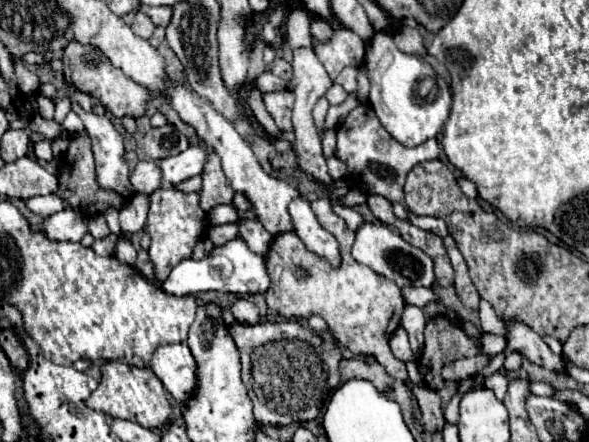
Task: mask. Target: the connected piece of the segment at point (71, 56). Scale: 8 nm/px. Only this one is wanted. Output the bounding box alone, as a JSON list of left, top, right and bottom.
[63,40,149,118]

